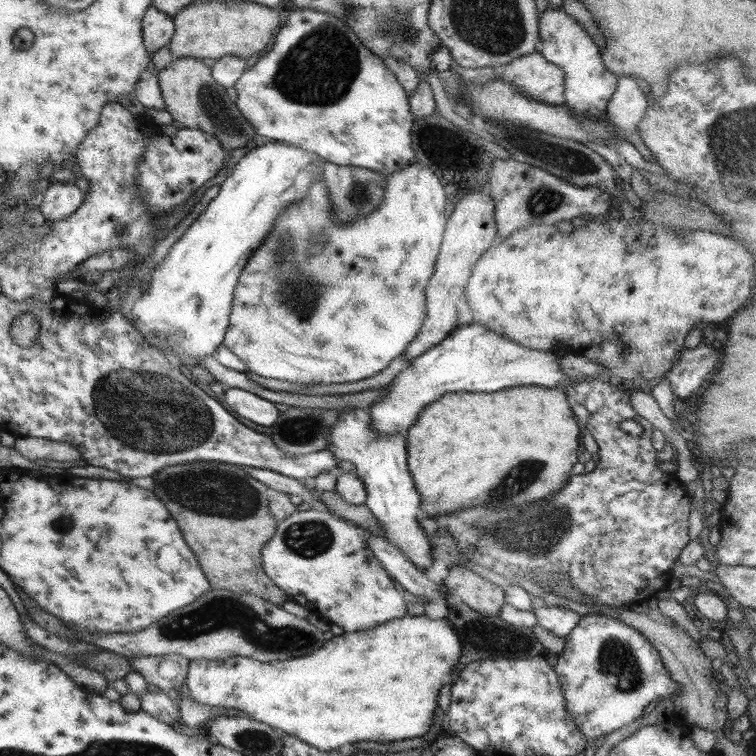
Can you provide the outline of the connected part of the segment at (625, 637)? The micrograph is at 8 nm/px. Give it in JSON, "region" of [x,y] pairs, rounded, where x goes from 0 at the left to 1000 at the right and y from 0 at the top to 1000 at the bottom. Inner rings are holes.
{"region":[[[794,811],[769,815],[761,831],[747,841],[745,861],[735,869],[730,885],[738,897],[747,937],[775,981],[835,958],[851,946],[851,937],[858,929],[882,919],[890,922],[894,914],[894,902],[886,898],[861,851],[839,831]]]}

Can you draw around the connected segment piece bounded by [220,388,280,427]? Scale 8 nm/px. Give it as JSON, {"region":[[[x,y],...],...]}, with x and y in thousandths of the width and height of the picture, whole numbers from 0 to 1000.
{"region":[[[313,513],[298,516],[291,530],[296,537],[303,537],[312,550],[343,563],[357,565],[370,548],[361,533]]]}

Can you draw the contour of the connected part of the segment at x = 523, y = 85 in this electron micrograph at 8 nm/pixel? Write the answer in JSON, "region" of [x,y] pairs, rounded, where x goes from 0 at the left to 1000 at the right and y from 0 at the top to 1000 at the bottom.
{"region":[[[713,66],[657,90],[657,101],[681,114],[696,128],[745,142],[746,95],[738,87],[726,85]]]}

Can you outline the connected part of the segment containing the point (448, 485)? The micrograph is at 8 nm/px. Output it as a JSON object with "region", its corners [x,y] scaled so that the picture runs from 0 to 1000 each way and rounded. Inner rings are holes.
{"region":[[[687,511],[676,515],[660,516],[652,520],[626,520],[626,519],[602,519],[589,520],[581,524],[578,529],[567,532],[549,554],[544,563],[537,566],[536,579],[538,589],[537,618],[541,623],[544,635],[549,648],[556,653],[557,680],[571,685],[594,681],[594,679],[604,679],[604,675],[612,672],[631,672],[631,669],[644,669],[644,672],[655,672],[655,675],[671,675],[671,672],[684,672],[700,668],[700,664],[709,664],[717,659],[725,659],[733,651],[737,651],[743,643],[750,640],[751,632],[762,616],[763,601],[766,598],[766,587],[763,587],[763,577],[770,570],[767,563],[750,534],[747,515],[731,513],[724,515],[713,511]]]}

